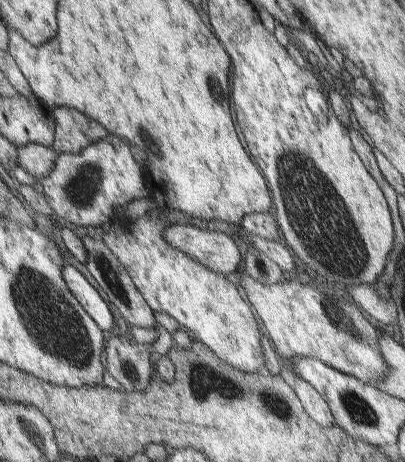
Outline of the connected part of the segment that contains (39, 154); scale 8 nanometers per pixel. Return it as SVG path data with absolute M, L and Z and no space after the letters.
M33 143L18 147L18 155L18 165L38 180L52 171L54 161L58 159L58 153L53 148Z

